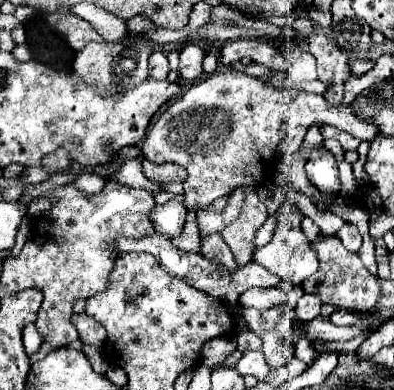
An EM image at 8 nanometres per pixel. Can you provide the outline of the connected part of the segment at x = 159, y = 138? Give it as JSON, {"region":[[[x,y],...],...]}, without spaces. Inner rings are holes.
{"region":[[[226,71],[194,83],[174,101],[146,133],[142,155],[152,163],[176,163],[188,171],[188,179],[184,181],[184,203],[188,209],[206,209],[214,199],[238,187],[246,191],[240,217],[222,231],[226,245],[234,253],[234,261],[246,265],[254,255],[254,237],[268,217],[264,203],[256,195],[256,187],[268,181],[274,163],[262,161],[272,161],[290,127],[308,127],[312,123],[334,125],[360,141],[372,141],[378,135],[378,127],[358,119],[350,107],[336,107],[320,95],[278,89],[242,71]]]}

